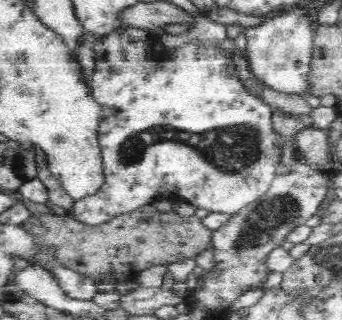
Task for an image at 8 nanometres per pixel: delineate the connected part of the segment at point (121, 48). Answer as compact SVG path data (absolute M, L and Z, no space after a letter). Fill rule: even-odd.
M125 25L111 35L103 37L103 44L92 46L95 51L95 69L91 79L90 94L103 106L113 107L115 114L105 119L100 125L100 148L105 170L105 185L100 193L93 198L77 200L71 213L67 213L70 219L77 221L88 227L100 227L116 219L118 215L127 213L143 205L157 203L159 199L174 200L176 198L187 201L197 208L209 210L209 212L218 212L230 216L244 209L246 206L257 203L258 199L269 189L271 183L278 180L275 169L279 165L281 154L281 137L273 131L271 124L272 111L258 99L246 94L243 86L237 81L233 62L229 58L229 53L225 52L219 44L217 45L193 45L184 44L177 49L159 51L159 61L153 59L155 50L156 36L142 29L135 29Z

